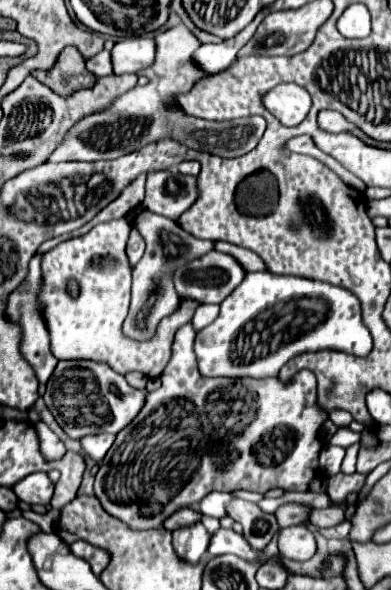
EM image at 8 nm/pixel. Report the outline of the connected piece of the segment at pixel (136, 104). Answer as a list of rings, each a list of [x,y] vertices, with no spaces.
[[[182,24],[156,34],[154,40],[156,40],[156,58],[144,70],[144,74],[150,78],[150,84],[134,86],[128,94],[118,96],[108,108],[84,116],[84,120],[78,120],[66,132],[64,140],[56,146],[56,150],[50,154],[46,162],[114,160],[164,136],[176,138],[182,144],[190,144],[190,148],[194,150],[210,152],[224,158],[242,156],[258,144],[266,128],[244,128],[244,126],[238,128],[220,122],[186,118],[180,110],[168,110],[170,96],[186,92],[186,86],[194,86],[194,82],[204,76],[204,72],[196,68],[196,64],[192,62],[192,54],[200,46],[200,42]]]

